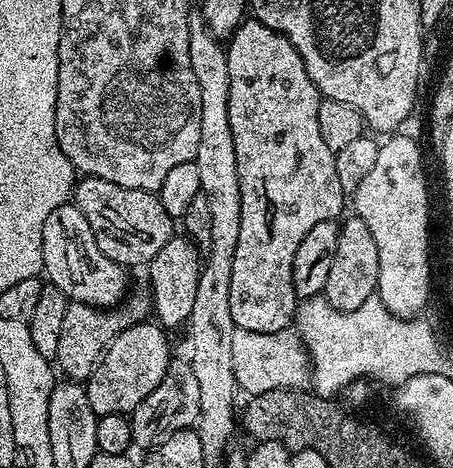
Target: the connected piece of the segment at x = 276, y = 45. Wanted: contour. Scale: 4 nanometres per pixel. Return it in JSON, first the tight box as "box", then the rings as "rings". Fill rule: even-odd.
{"box":[225,19,344,333],"rings":[[[246,19],[228,39],[225,51],[230,76],[228,123],[232,123],[232,144],[236,146],[236,171],[240,179],[240,240],[236,243],[236,255],[232,259],[232,287],[228,291],[228,299],[232,302],[232,319],[235,326],[245,331],[280,333],[291,328],[300,304],[300,298],[296,295],[292,283],[292,259],[296,257],[296,247],[300,247],[300,239],[304,239],[304,235],[308,235],[308,231],[316,227],[316,223],[332,221],[343,216],[344,194],[340,187],[340,179],[336,175],[334,153],[328,147],[328,143],[324,143],[324,135],[320,135],[320,123],[318,122],[320,94],[318,88],[312,83],[312,79],[308,79],[304,59],[300,59],[296,47],[292,47],[292,43],[283,33],[272,31],[272,27],[264,27],[264,23],[259,21]]]}

